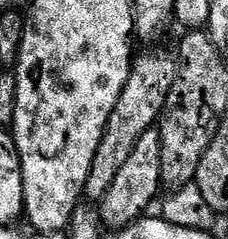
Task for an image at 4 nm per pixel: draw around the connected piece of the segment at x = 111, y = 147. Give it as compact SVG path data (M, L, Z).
M140 58L132 64L132 77L122 88L122 96L118 96L118 104L114 104L114 112L110 112L110 120L104 129L102 144L98 144L98 152L94 152L94 164L90 164L90 176L84 185L84 198L99 203L110 192L110 184L121 170L122 164L130 160L130 152L142 140L142 136L157 125L163 111L170 88L176 79L177 63L168 58Z

